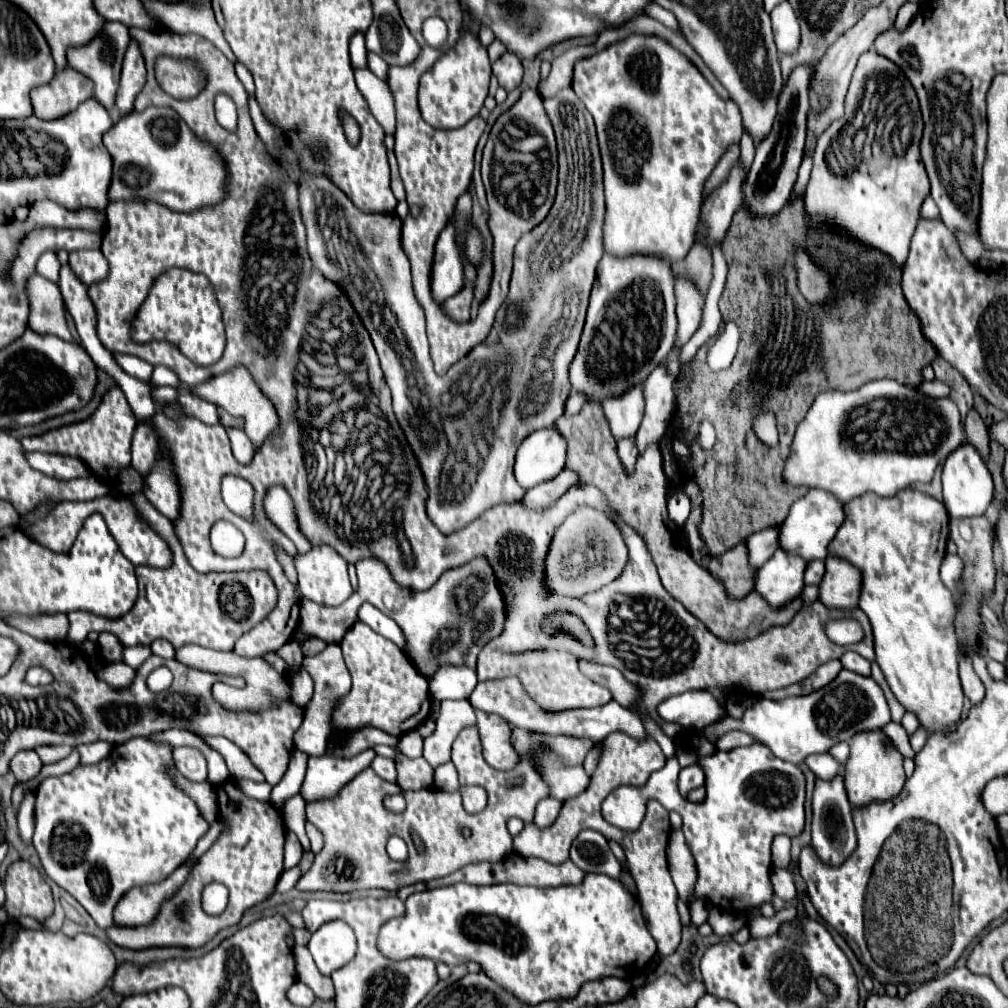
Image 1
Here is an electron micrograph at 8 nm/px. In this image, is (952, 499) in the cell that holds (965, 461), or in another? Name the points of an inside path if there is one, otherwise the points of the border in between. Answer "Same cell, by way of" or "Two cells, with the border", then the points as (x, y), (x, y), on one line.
Same cell, by way of (955, 480)

